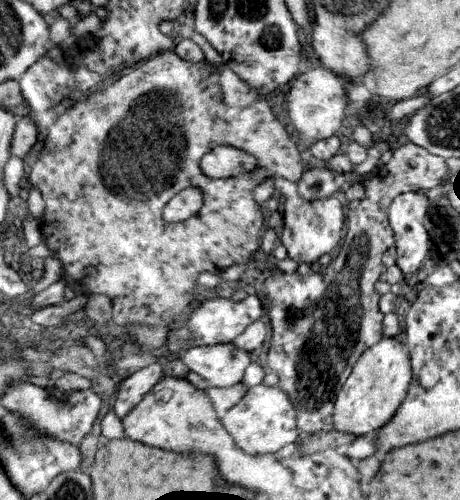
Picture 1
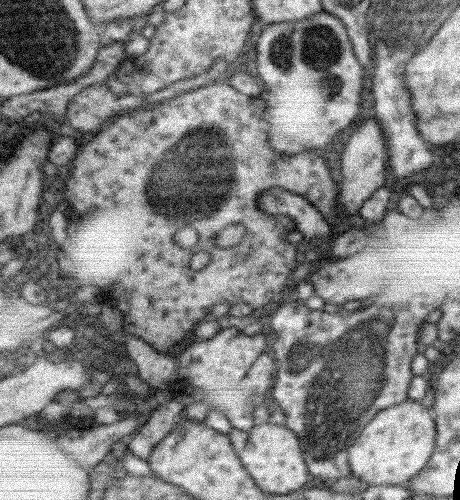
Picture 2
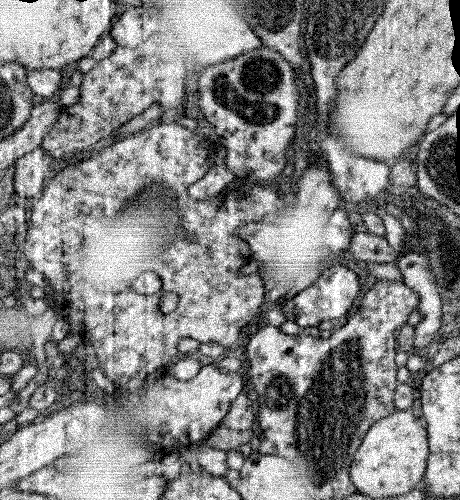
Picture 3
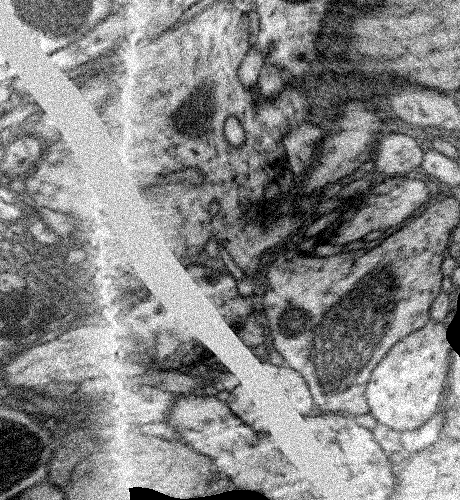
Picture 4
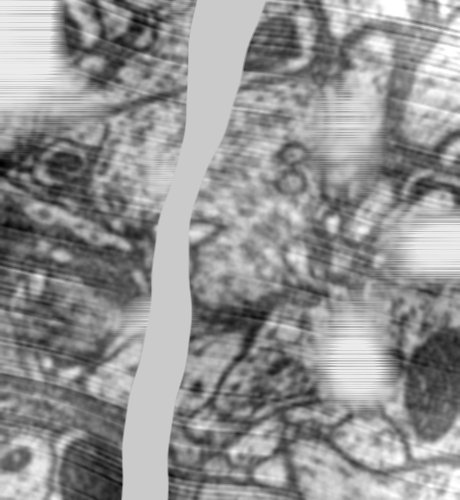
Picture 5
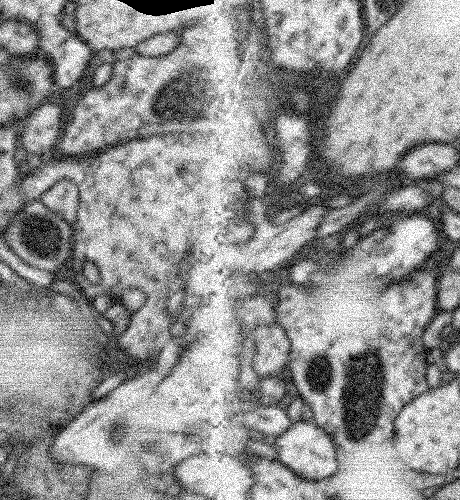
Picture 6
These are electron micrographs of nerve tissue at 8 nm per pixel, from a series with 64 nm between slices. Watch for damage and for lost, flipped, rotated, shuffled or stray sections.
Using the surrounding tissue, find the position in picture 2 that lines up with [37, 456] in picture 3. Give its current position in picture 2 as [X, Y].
[48, 395]

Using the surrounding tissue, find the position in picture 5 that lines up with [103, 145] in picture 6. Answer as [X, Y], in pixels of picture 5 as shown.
[136, 99]

